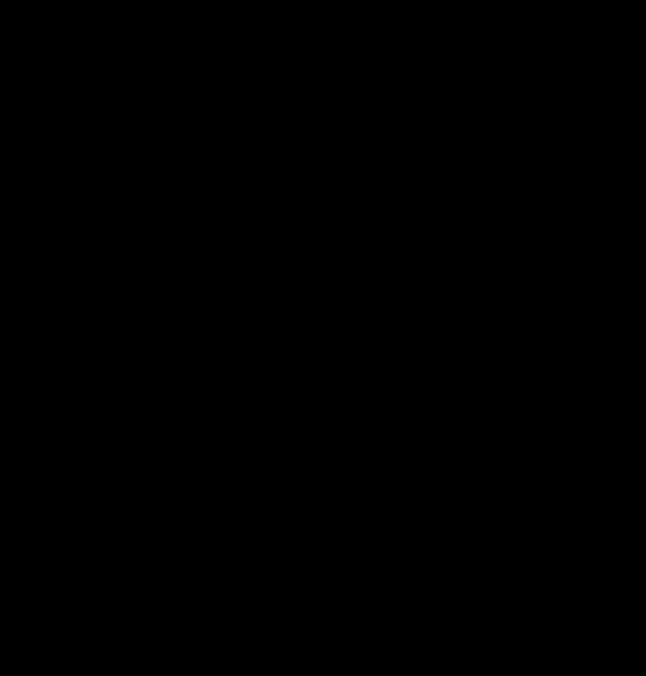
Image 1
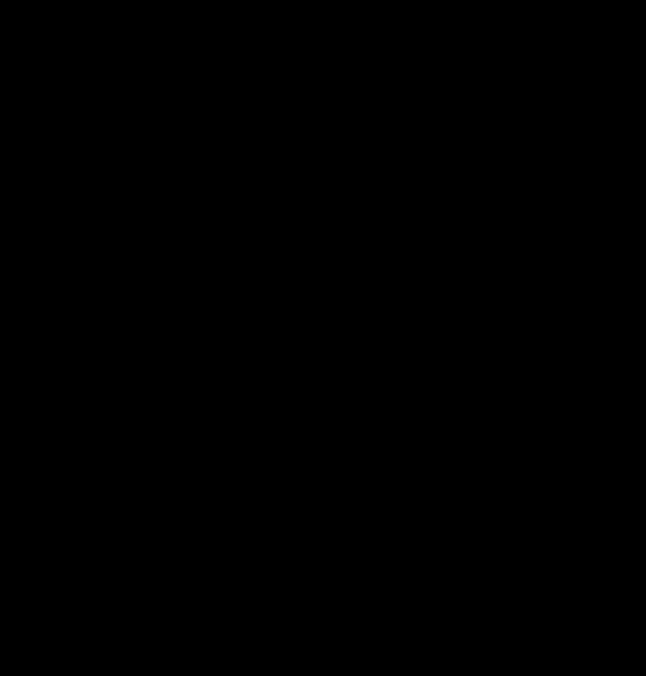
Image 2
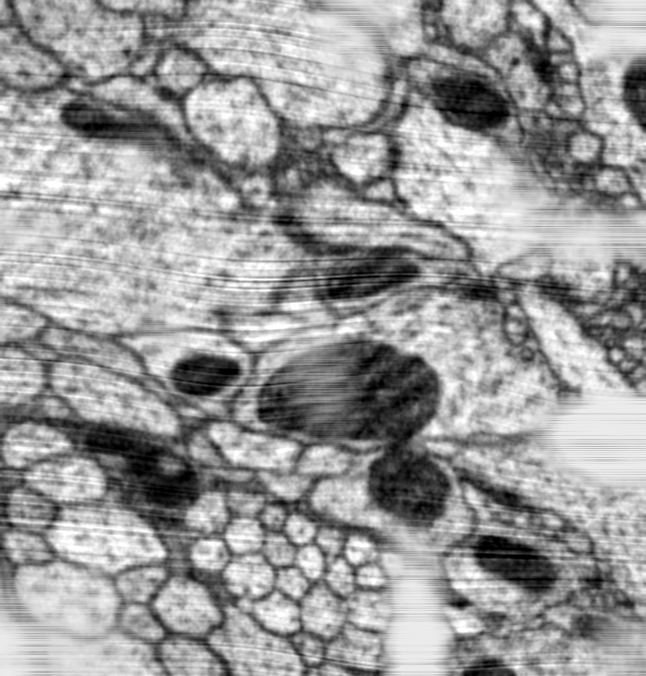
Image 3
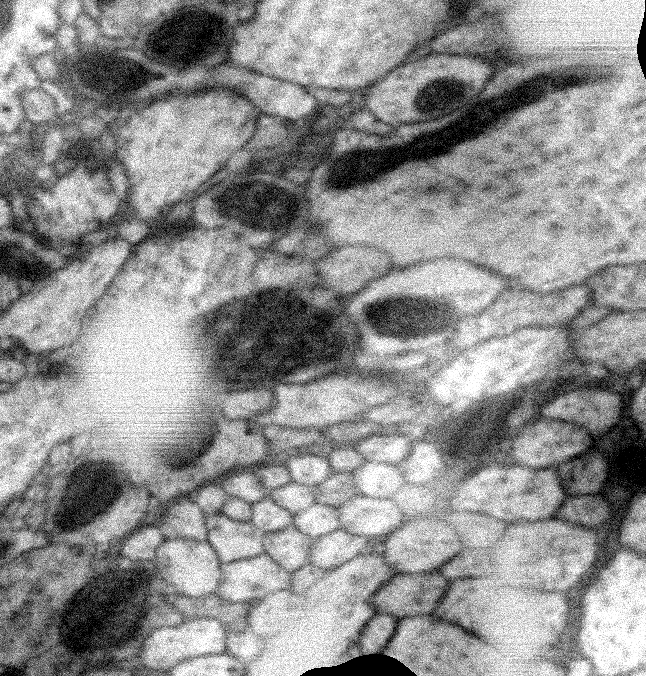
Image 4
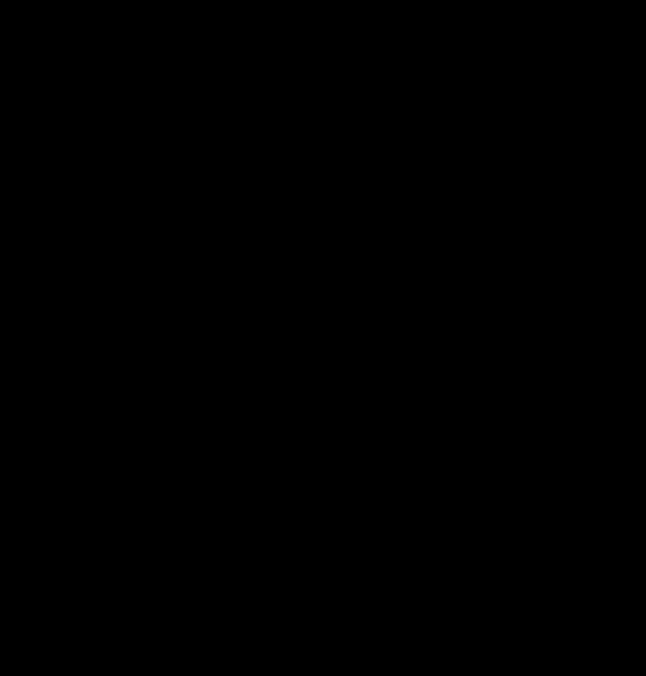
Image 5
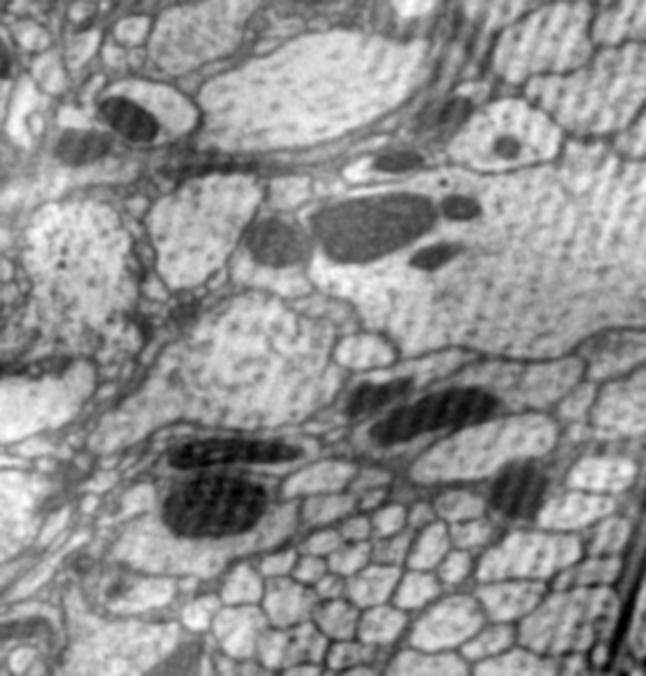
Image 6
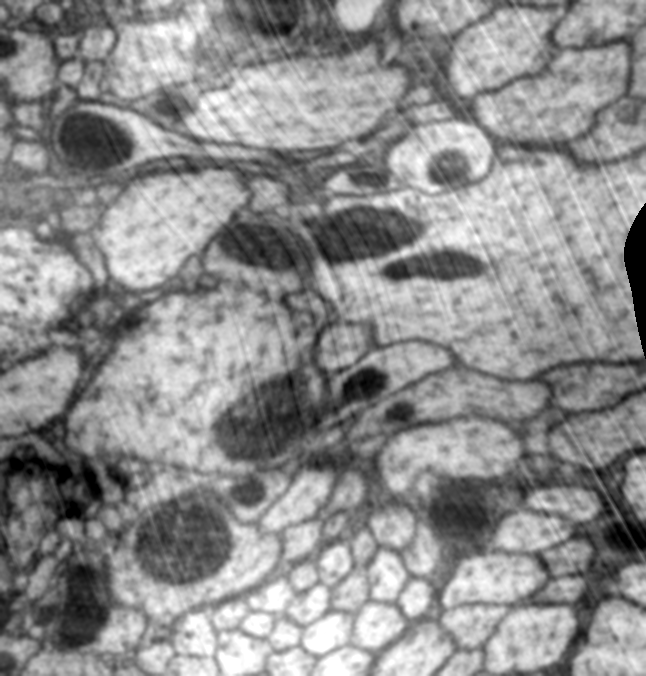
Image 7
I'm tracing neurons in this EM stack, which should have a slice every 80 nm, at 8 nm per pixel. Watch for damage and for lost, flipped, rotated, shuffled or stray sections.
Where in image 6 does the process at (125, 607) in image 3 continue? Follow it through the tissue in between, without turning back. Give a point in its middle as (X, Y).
(496, 638)

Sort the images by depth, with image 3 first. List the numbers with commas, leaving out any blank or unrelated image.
3, 4, 7, 6

